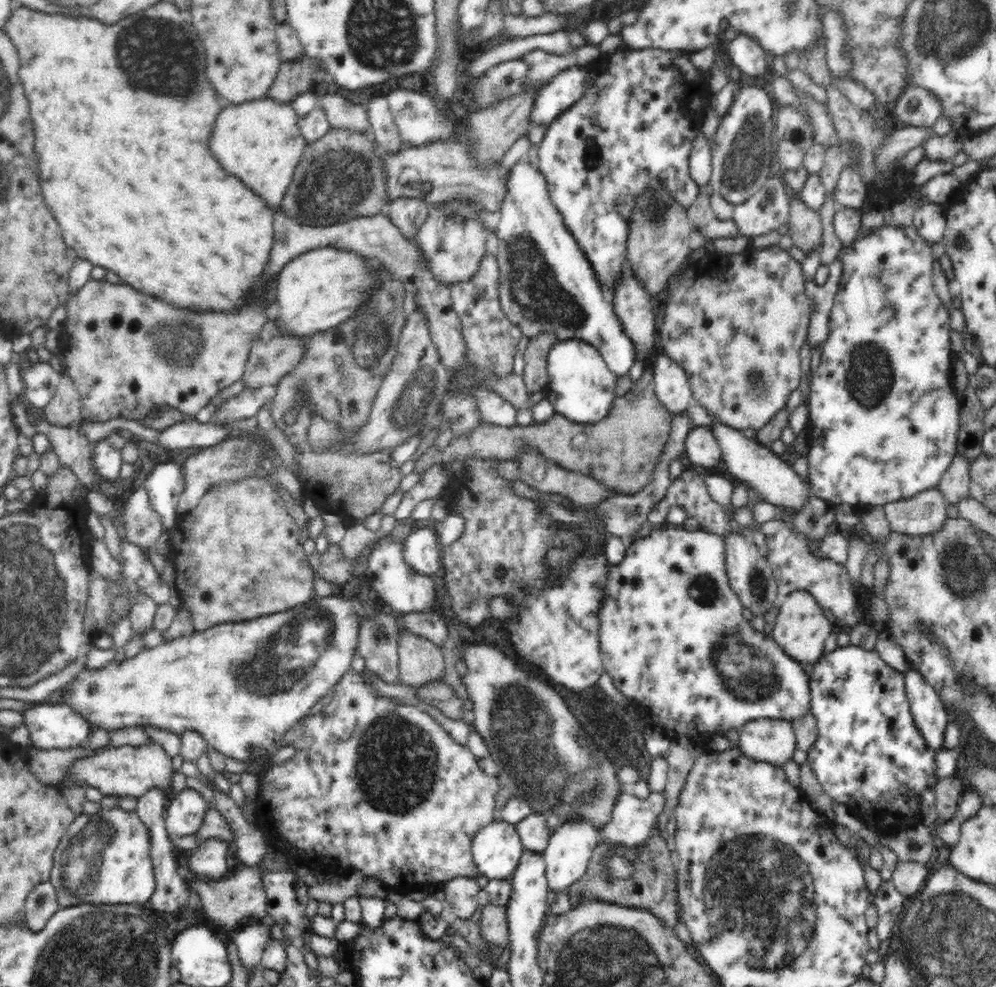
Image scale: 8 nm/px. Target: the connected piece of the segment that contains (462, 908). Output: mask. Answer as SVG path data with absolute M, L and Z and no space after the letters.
M458 876L443 883L444 896L451 911L451 919L460 918L470 920L470 917L478 910L478 892L481 888L476 878Z

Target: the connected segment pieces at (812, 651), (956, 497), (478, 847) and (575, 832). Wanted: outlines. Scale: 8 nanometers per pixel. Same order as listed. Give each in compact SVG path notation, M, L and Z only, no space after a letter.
M802 589L781 598L778 608L776 624L771 633L774 641L786 655L797 660L803 667L810 668L824 654L824 640L836 628L832 628L832 622L825 615L824 609L817 603L814 596Z
M956 454L936 486L942 493L944 501L957 505L962 499L969 496L969 468L970 461L966 457Z
M494 820L474 836L471 851L479 875L492 880L508 879L525 848L514 825Z
M582 818L565 822L550 836L548 847L542 851L546 865L546 883L549 884L550 891L556 893L566 891L571 884L584 876L588 860L590 860L594 848L599 844L600 836L600 832L594 830L592 824Z

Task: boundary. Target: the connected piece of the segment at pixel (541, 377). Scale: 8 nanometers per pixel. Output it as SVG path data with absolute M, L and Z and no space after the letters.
M554 331L537 335L530 339L524 354L525 369L523 379L529 393L540 391L549 381L547 357L559 338Z

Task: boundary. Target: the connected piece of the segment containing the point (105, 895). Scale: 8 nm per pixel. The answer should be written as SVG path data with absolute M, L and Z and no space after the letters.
M102 807L98 813L77 815L53 852L53 867L49 881L57 890L58 903L62 907L72 907L82 904L122 906L149 902L156 888L150 856L151 845L150 833L147 832L147 827L136 810L127 812L118 807Z

